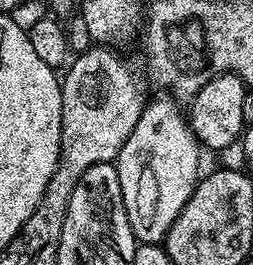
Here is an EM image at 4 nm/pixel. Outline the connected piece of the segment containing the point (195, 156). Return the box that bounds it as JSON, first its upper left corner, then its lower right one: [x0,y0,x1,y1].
[115,99,203,244]

